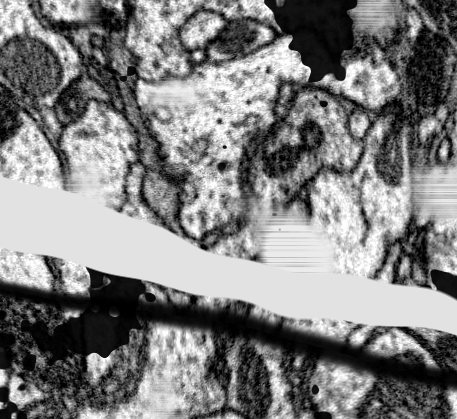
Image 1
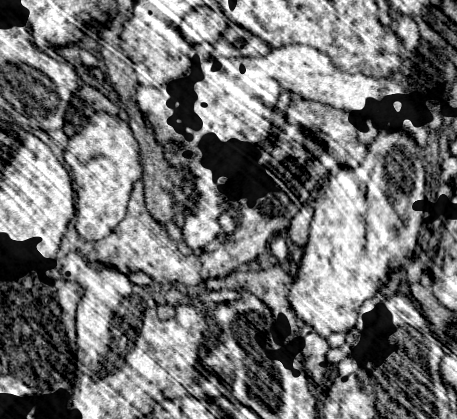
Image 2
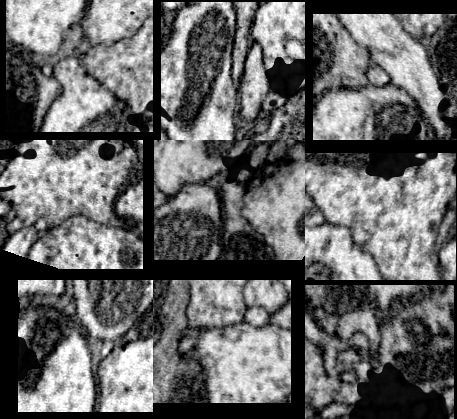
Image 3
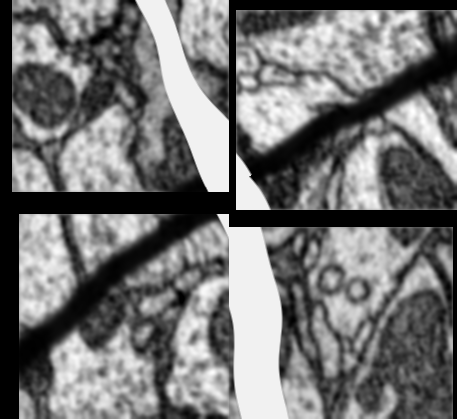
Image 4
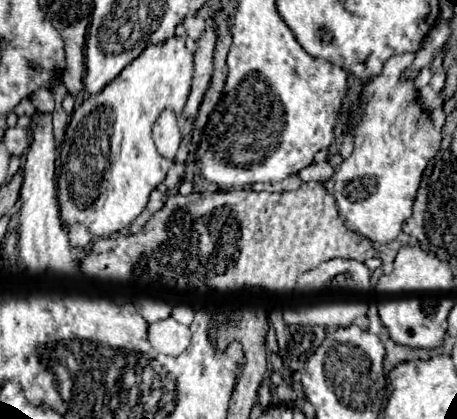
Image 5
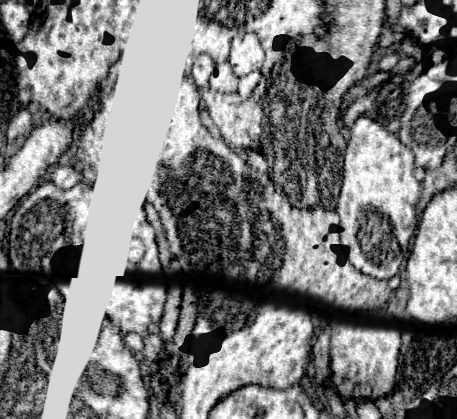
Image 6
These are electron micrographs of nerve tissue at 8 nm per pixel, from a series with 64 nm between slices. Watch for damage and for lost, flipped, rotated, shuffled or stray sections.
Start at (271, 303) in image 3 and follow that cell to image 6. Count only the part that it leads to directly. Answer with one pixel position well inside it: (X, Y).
(246, 53)

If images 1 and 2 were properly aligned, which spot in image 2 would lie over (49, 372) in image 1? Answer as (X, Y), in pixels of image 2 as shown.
(37, 366)

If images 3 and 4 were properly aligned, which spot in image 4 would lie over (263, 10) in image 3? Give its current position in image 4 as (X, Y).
(313, 276)

